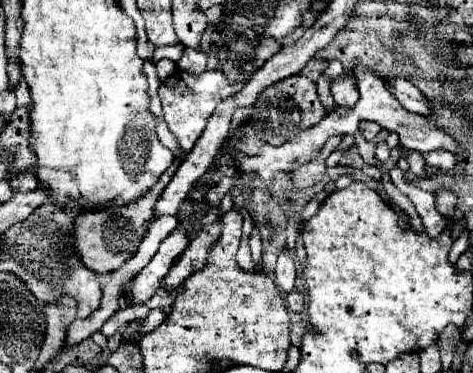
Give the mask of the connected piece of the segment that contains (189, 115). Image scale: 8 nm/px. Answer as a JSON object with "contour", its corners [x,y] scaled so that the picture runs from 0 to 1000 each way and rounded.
{"contour":[[[370,190],[349,223],[336,233],[336,265],[345,276],[345,316],[353,324],[353,340],[366,367],[374,373],[378,394],[387,405],[408,399],[416,367],[429,357],[438,314],[455,298],[459,276],[488,260],[493,249],[510,244],[518,217],[505,223],[484,223],[467,190],[433,190],[421,201],[391,196],[391,190]]]}

